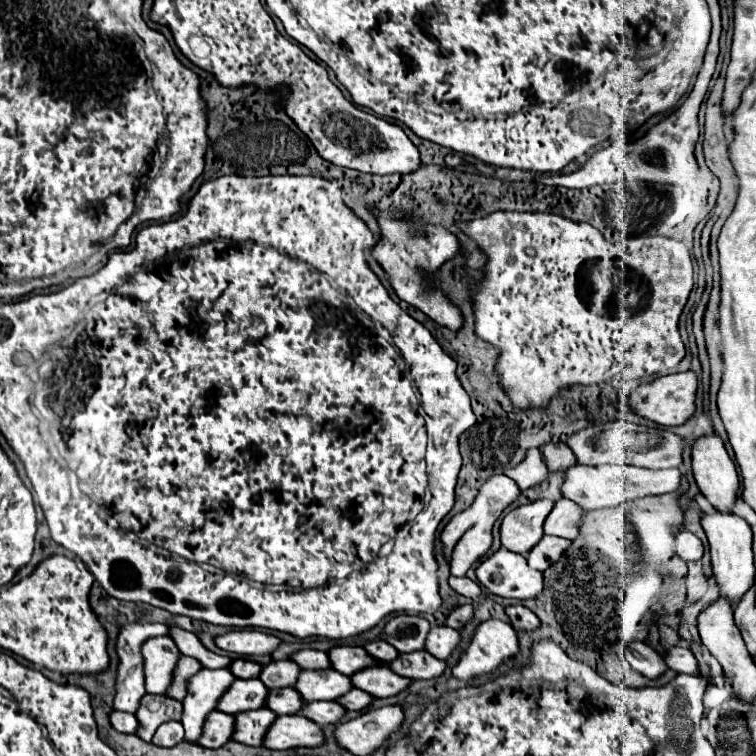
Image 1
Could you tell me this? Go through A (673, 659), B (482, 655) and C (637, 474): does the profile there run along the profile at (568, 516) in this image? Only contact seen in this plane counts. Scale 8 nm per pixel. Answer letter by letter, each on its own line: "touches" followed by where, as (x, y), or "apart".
A: apart
B: apart
C: touches (574, 502)

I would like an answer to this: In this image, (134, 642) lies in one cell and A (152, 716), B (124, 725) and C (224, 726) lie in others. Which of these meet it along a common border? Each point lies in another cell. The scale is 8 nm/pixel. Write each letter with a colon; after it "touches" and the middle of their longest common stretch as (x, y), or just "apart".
A: touches (140, 703)
B: touches (124, 711)
C: apart

